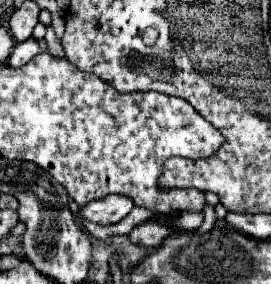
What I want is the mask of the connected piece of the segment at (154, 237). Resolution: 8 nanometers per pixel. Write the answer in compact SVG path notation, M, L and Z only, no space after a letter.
M155 220L143 222L139 226L135 226L129 232L129 240L137 246L147 246L147 248L157 248L167 236L171 234L171 230L165 224L159 224Z

